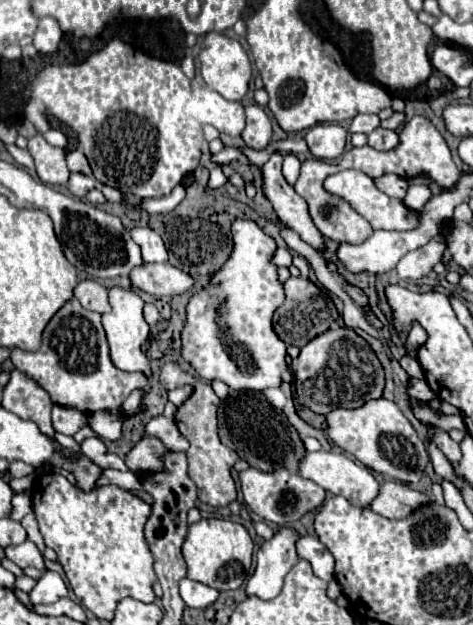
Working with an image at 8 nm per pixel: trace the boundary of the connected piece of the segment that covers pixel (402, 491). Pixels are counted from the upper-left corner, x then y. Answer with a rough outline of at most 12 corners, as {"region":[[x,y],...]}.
{"region":[[387,479],[369,509],[405,519],[431,499],[405,483]]}

